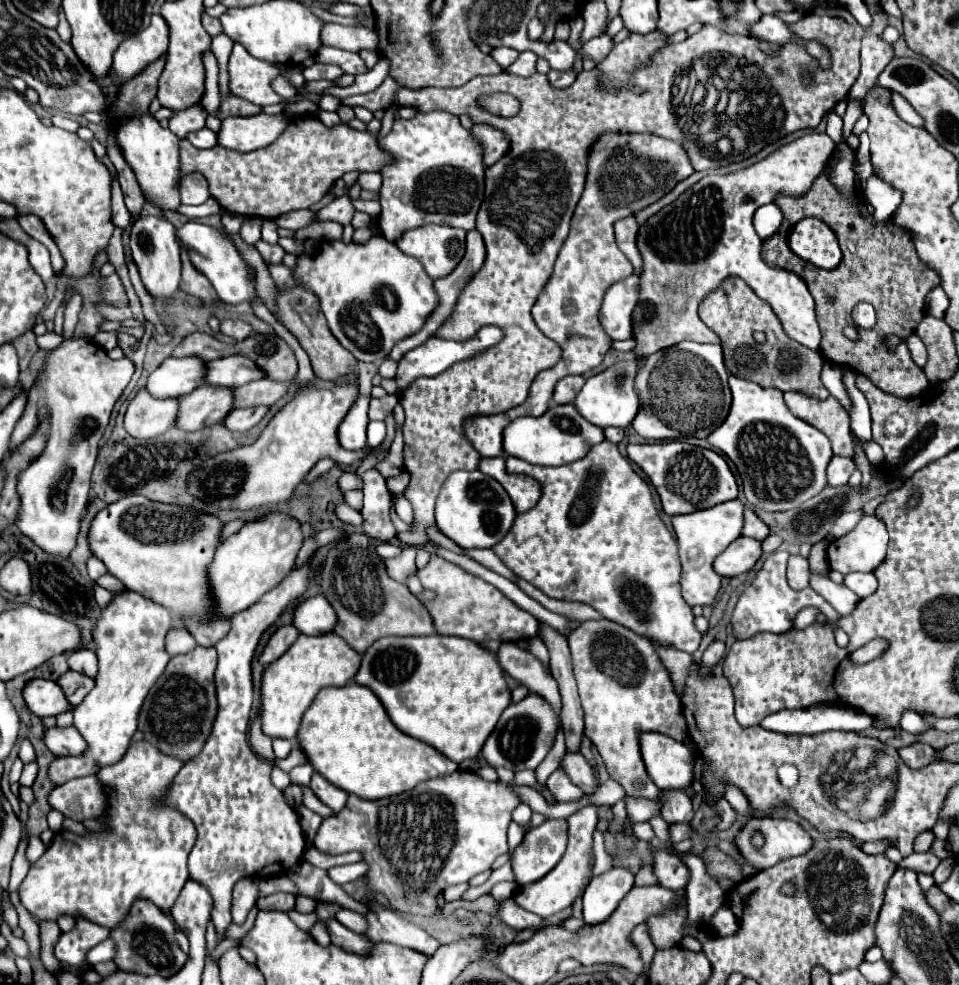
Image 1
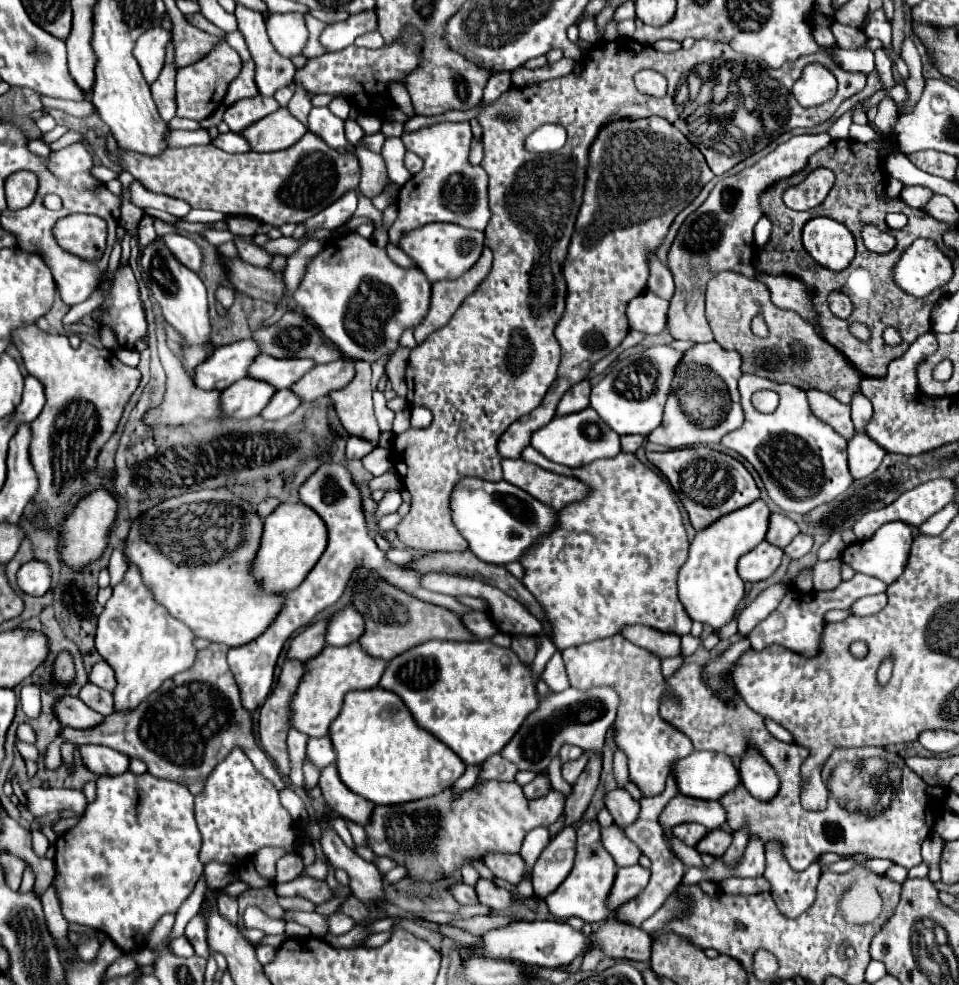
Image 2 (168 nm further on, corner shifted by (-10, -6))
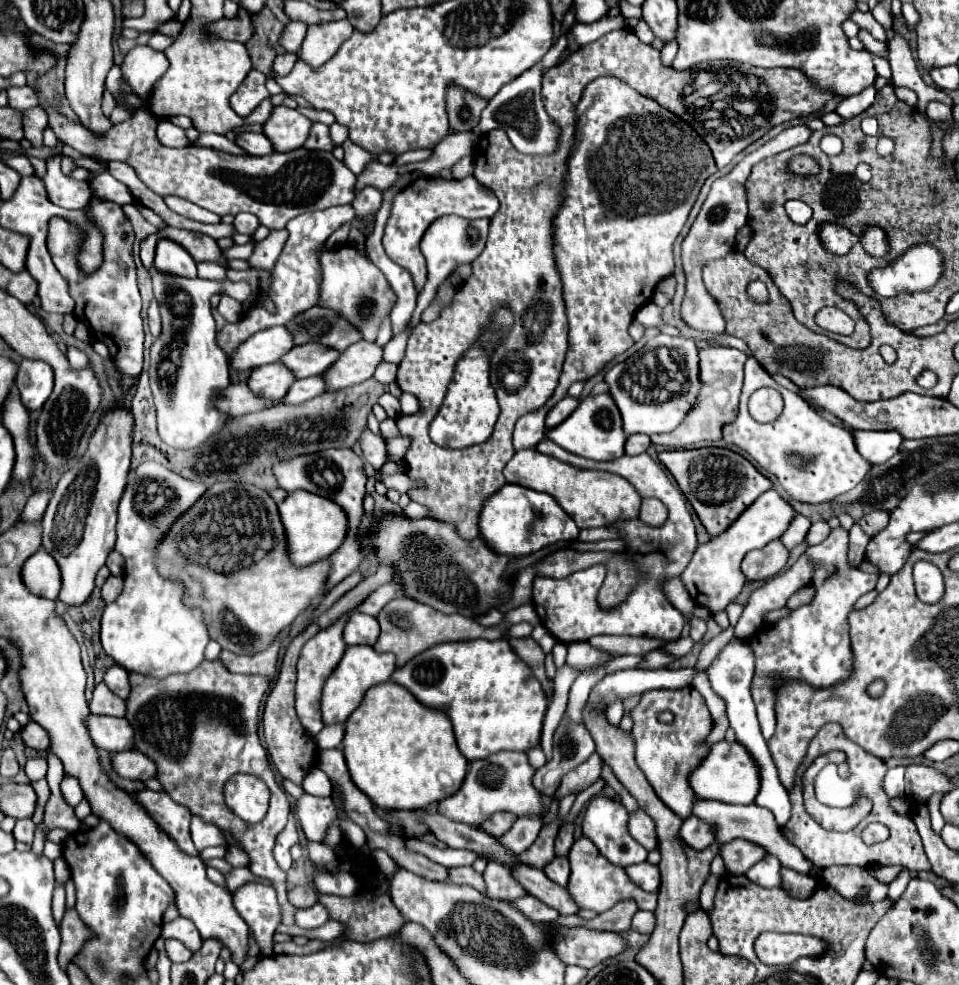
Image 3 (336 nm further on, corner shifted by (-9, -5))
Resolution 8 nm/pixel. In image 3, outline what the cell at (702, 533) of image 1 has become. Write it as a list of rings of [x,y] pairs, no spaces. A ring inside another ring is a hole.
[[[769,489],[761,497],[757,497],[757,501],[753,505],[749,505],[743,511],[743,515],[739,515],[737,521],[731,527],[727,527],[721,535],[709,539],[707,543],[701,543],[695,549],[695,555],[693,555],[691,563],[687,565],[687,569],[681,573],[681,581],[687,589],[687,593],[691,595],[691,599],[699,607],[705,607],[709,611],[709,617],[715,617],[729,603],[733,603],[747,581],[745,575],[741,573],[743,557],[749,551],[761,549],[769,541],[779,539],[785,533],[785,529],[789,527],[789,521],[793,519],[793,515],[795,515],[795,511],[791,509],[791,505],[787,505],[779,497],[777,491]]]

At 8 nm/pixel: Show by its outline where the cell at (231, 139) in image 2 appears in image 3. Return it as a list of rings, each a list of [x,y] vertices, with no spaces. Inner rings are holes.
[[[239,133],[235,139],[235,145],[239,145],[249,155],[269,155],[273,153],[273,147],[269,139],[263,133]]]

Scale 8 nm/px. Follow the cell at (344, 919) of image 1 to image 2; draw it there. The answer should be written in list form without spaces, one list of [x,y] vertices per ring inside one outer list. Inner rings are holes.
[[[336,912],[336,914],[328,916],[326,922],[330,924],[330,932],[328,932],[328,934],[346,934],[346,932],[350,932],[350,930],[354,928],[354,924],[356,924],[352,918],[348,918],[348,916],[342,914],[342,912]]]

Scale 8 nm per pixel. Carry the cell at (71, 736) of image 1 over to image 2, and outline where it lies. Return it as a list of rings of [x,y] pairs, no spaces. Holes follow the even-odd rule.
[[[86,744],[86,746],[80,746],[80,754],[82,754],[84,764],[98,776],[102,774],[118,776],[118,774],[124,774],[130,766],[130,756],[110,750],[106,746]]]

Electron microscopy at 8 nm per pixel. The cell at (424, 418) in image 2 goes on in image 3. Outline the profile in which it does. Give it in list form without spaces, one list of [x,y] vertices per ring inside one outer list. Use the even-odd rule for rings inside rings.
[[[403,393],[401,399],[399,399],[399,403],[401,403],[401,413],[403,415],[415,415],[421,409],[417,397],[411,395],[411,393]]]

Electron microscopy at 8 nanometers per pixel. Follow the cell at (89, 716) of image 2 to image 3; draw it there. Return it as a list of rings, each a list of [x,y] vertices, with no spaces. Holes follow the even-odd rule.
[[[87,715],[85,725],[93,743],[105,751],[125,751],[133,749],[133,729],[127,719],[107,717],[107,715]]]

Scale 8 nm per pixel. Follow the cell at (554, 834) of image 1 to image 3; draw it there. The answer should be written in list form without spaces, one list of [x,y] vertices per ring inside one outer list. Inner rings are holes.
[[[555,857],[551,863],[543,867],[543,873],[557,885],[565,887],[567,885],[567,857]]]

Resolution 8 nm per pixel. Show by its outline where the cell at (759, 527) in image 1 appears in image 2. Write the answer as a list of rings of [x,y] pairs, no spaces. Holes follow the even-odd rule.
[[[772,514],[770,518],[770,530],[766,534],[766,540],[778,548],[786,548],[796,536],[800,534],[800,526],[788,518],[788,516],[782,516],[782,514]]]

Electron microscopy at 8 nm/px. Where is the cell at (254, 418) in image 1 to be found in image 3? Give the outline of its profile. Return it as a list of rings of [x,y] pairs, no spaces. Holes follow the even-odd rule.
[[[319,375],[309,377],[309,379],[297,379],[291,389],[287,391],[287,395],[283,397],[283,403],[293,405],[293,403],[303,403],[307,399],[313,399],[317,395],[321,395],[325,391],[323,379]]]

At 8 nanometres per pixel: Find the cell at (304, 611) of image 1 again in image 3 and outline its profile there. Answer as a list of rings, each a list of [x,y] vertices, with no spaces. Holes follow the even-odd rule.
[[[353,613],[343,629],[343,639],[347,645],[373,645],[379,635],[379,623],[375,617],[365,613]]]

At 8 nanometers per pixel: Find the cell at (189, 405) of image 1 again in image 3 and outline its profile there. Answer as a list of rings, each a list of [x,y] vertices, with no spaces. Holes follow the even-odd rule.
[[[269,363],[265,367],[255,369],[249,375],[247,385],[255,395],[261,395],[263,399],[277,403],[285,397],[285,393],[289,391],[293,381],[295,381],[295,377],[293,377],[293,373],[289,373],[289,369],[285,365]]]

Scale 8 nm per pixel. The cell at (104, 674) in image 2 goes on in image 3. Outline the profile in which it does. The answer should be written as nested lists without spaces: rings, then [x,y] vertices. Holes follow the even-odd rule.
[[[113,665],[105,671],[103,675],[103,683],[121,699],[125,699],[125,695],[129,695],[129,679],[127,679],[127,671],[119,665]]]

